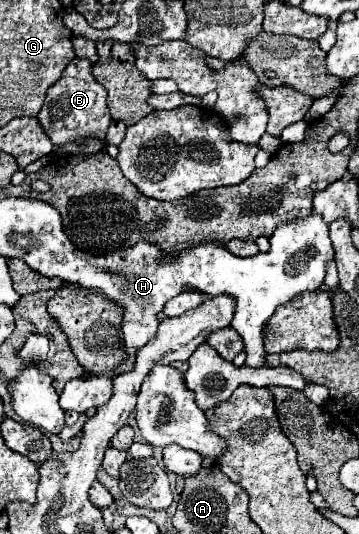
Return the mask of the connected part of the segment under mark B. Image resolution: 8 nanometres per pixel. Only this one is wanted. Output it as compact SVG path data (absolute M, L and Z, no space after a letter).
M74 58L66 66L62 78L52 88L48 88L44 106L36 118L42 126L42 130L52 140L52 144L56 144L56 146L64 146L68 142L84 142L88 138L96 138L102 144L106 142L106 132L110 126L110 114L108 114L108 106L106 106L106 90L104 90L104 86L100 86L94 80L90 60Z

